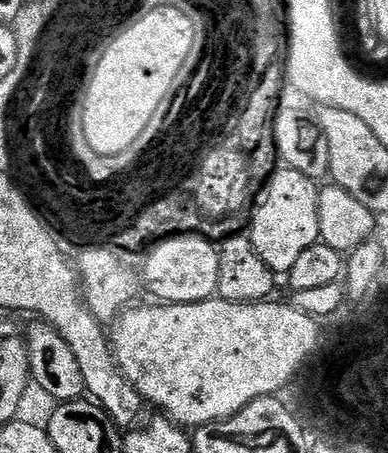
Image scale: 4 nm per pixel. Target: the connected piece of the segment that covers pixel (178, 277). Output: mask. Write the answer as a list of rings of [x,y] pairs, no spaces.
[[[193,234],[171,236],[157,241],[146,254],[146,265],[143,266],[142,272],[140,271],[140,276],[144,281],[145,291],[147,288],[154,295],[151,297],[155,301],[167,304],[191,304],[209,300],[217,293],[220,258],[218,248],[206,237]]]

